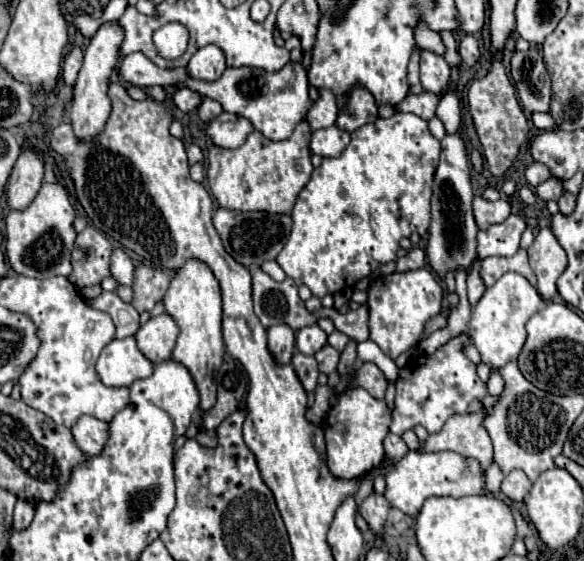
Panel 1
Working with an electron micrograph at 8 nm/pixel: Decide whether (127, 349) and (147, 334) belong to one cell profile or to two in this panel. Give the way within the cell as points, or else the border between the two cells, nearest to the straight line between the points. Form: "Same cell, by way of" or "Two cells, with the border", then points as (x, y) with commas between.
Two cells, with the border (134, 336), (139, 350), (154, 365)

